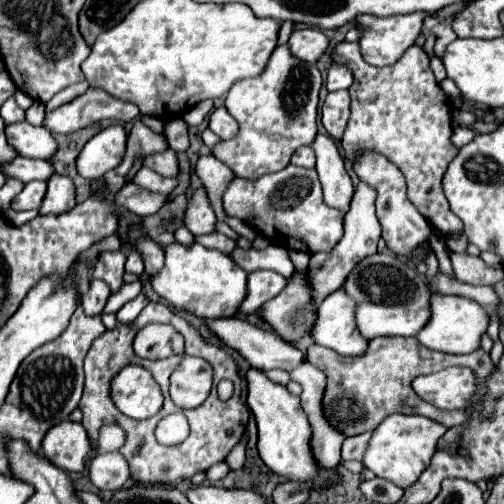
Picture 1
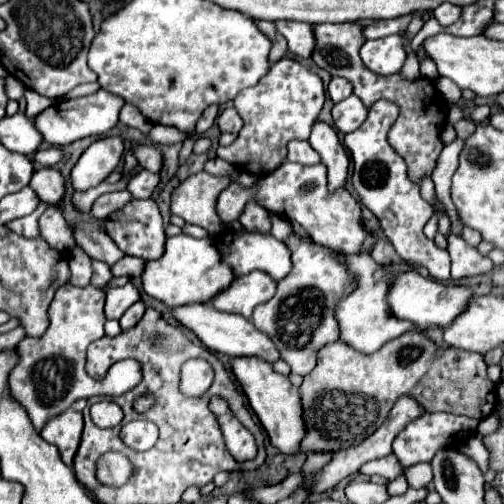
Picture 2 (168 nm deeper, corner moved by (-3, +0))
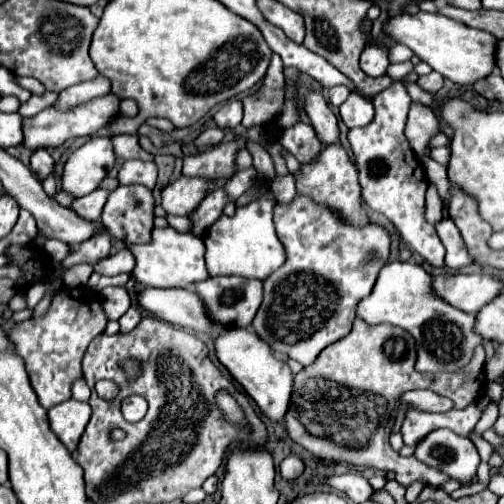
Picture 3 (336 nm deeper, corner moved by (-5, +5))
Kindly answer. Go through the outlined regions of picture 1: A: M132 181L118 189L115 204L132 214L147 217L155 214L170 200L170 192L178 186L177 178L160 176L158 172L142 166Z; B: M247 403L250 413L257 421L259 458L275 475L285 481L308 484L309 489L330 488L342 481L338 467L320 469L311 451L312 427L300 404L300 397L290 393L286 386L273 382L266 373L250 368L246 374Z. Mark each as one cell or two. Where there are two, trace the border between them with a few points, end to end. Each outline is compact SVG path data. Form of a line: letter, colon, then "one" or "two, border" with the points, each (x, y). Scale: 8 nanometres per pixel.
A: two, border (132, 180), (145, 189), (167, 195)
B: one

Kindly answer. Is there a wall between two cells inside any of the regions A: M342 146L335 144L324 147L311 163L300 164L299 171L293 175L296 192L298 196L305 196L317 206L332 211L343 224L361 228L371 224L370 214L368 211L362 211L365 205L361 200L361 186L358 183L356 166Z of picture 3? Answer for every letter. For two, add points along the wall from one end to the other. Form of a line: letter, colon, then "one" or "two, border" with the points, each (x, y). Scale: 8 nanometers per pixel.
A: one

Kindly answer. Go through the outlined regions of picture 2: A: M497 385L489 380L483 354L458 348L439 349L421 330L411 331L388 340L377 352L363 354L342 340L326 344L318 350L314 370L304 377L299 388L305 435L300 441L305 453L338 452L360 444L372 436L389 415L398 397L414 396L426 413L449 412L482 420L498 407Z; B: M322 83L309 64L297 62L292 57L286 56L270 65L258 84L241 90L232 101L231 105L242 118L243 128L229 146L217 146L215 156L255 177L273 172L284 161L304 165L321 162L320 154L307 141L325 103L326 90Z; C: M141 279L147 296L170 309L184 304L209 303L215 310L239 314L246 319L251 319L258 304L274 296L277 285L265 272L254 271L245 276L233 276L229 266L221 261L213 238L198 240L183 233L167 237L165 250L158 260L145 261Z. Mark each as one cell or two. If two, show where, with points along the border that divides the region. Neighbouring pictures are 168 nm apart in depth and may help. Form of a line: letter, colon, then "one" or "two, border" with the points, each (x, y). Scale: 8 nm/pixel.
A: one
B: two, border (307, 140), (293, 139), (286, 146), (286, 160)
C: two, border (235, 277), (222, 290), (209, 302)

